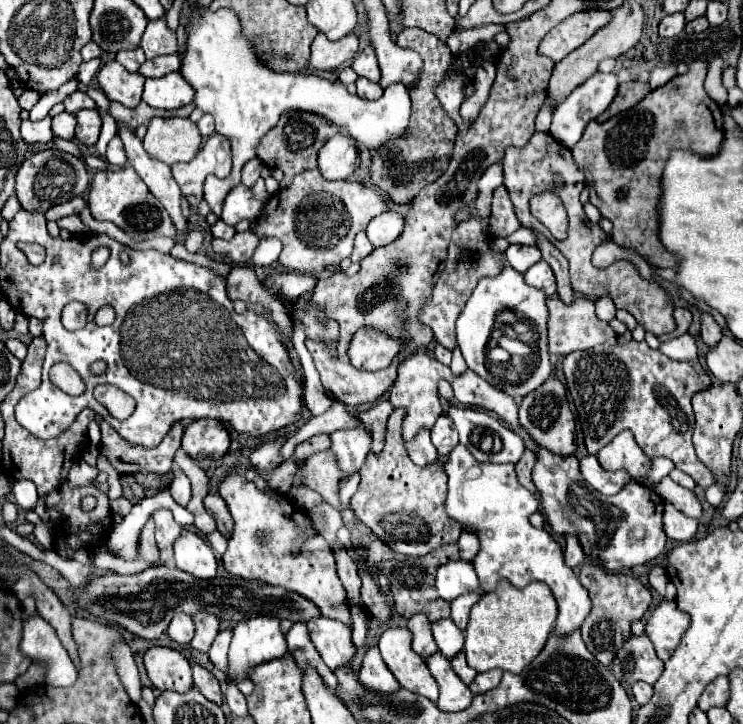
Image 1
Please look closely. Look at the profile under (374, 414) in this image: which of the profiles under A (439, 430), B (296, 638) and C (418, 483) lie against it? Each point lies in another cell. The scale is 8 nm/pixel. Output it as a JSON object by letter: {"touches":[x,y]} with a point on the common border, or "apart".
{"A":"apart","B":"apart","C":{"touches":[385,435]}}

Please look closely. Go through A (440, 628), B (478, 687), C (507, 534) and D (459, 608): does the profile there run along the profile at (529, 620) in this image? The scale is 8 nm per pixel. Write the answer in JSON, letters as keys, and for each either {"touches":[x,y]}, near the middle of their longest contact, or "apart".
{"A":{"touches":[464,641]},"B":{"touches":[491,669]},"C":{"touches":[526,585]},"D":{"touches":[470,611]}}

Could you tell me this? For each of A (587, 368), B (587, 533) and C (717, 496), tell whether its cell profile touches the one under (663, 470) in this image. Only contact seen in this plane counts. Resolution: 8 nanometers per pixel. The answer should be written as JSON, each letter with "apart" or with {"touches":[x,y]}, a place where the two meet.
{"A":{"touches":[665,457]},"B":{"touches":[647,487]},"C":"apart"}

